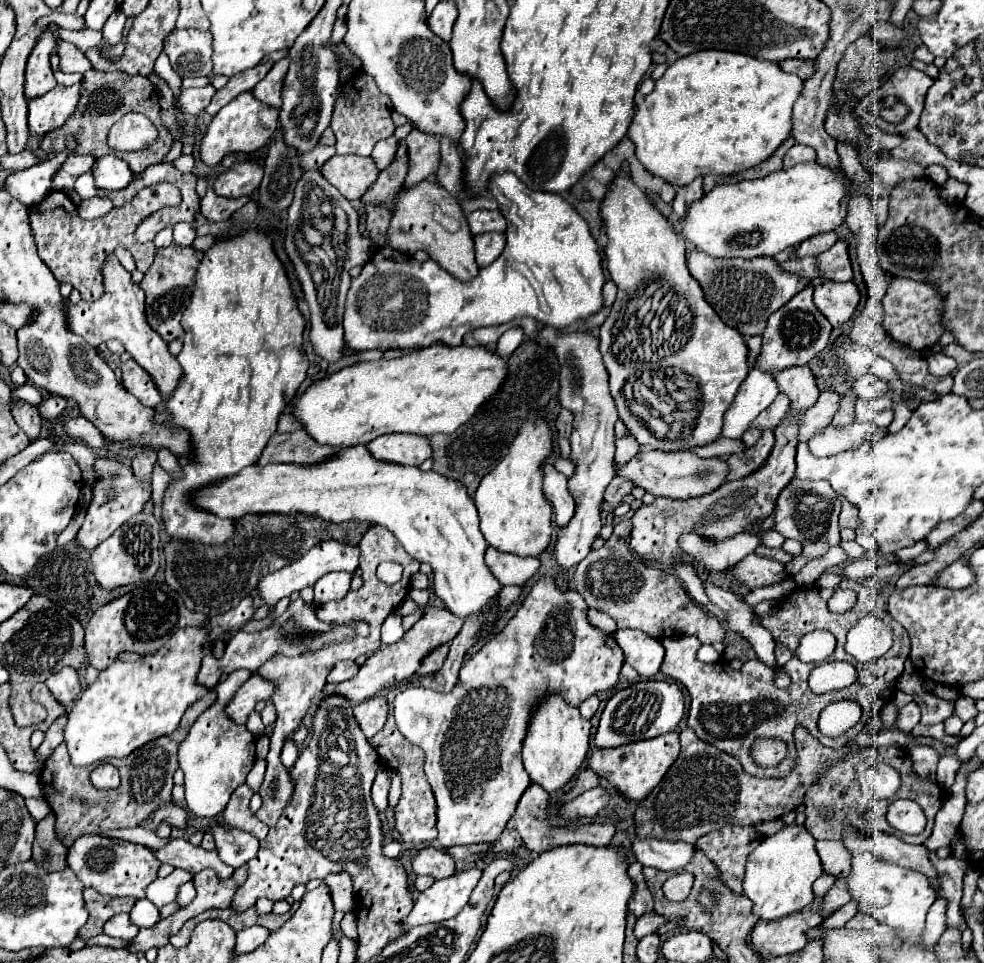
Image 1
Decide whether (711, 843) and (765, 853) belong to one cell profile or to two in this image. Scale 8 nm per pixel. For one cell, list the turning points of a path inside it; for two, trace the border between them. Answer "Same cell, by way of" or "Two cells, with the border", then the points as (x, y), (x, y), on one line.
Two cells, with the border (743, 895), (742, 884), (745, 874), (745, 863), (747, 862), (750, 852), (752, 852), (754, 848), (757, 848), (764, 841), (765, 837)

